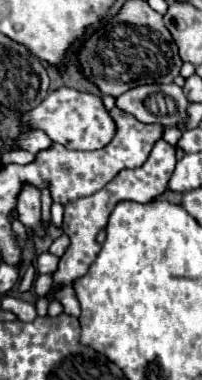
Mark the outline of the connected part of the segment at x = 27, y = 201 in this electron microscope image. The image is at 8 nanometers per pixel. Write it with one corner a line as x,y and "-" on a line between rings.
25,185
23,191
19,193
17,199
17,213
19,213
19,221
31,229
35,233
35,237
45,237
45,229
41,223
41,201
39,201
39,189

